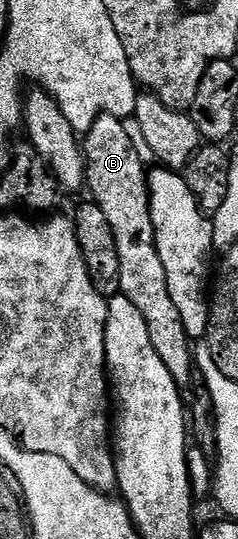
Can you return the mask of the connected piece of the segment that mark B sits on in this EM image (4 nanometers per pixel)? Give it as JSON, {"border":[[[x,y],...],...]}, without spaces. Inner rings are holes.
{"border":[[[101,114],[96,124],[92,124],[92,128],[84,135],[84,153],[89,197],[103,210],[112,228],[112,236],[116,236],[116,252],[120,255],[120,293],[132,300],[140,316],[144,316],[152,348],[156,348],[160,360],[164,360],[164,368],[172,372],[172,380],[176,380],[179,388],[189,387],[190,377],[196,374],[194,350],[188,332],[184,332],[180,311],[176,309],[176,304],[172,304],[172,296],[168,293],[168,276],[156,248],[148,166],[141,162],[132,148],[124,132],[122,119],[111,114]]]}

